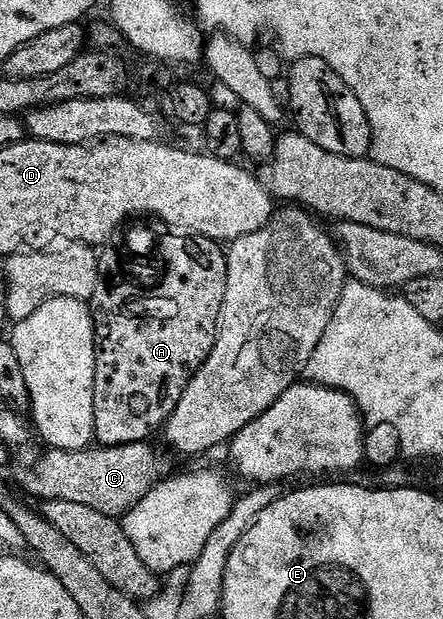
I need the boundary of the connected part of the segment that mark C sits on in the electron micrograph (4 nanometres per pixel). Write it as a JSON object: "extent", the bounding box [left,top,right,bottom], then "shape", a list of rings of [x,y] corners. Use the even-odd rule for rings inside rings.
{"extent":[22,443,171,517],"shape":[[[153,443],[122,444],[119,448],[91,446],[85,452],[65,452],[50,448],[22,476],[27,497],[36,496],[40,502],[81,502],[100,514],[125,517],[157,484],[171,475],[170,464],[153,448]]]}

